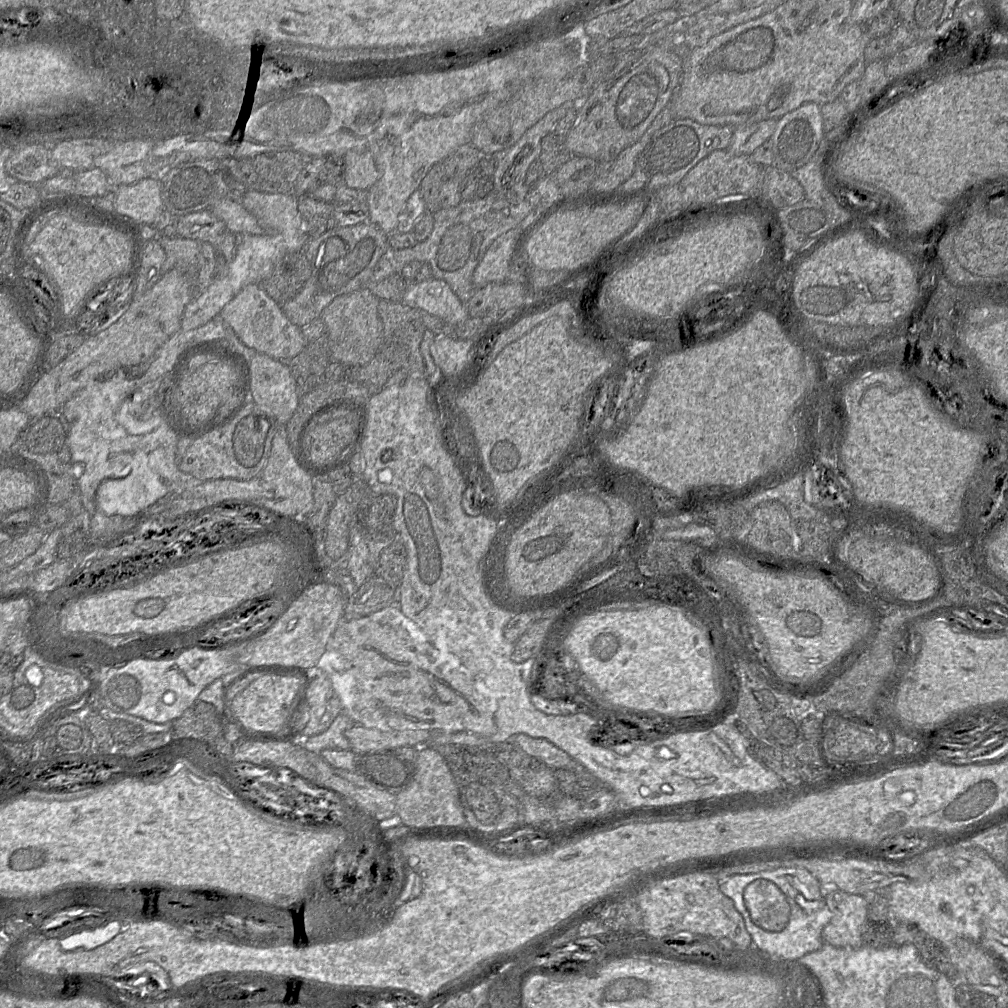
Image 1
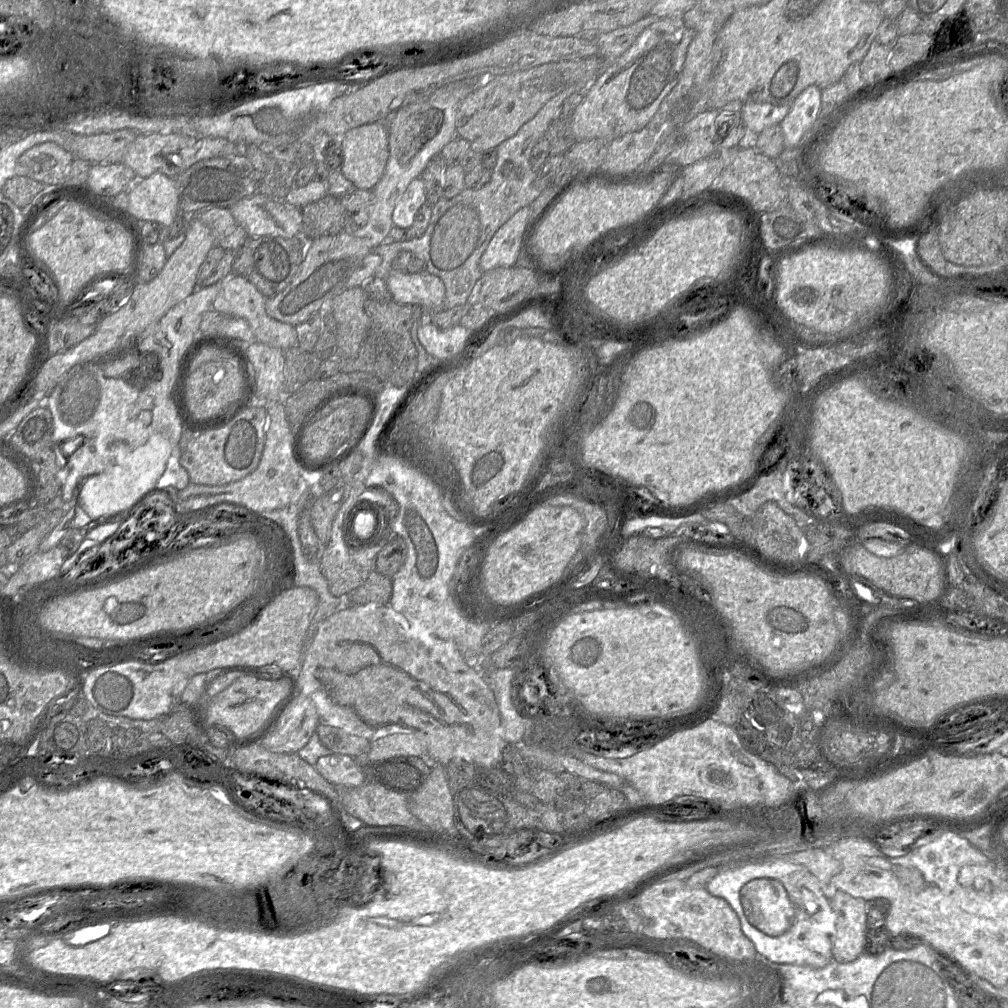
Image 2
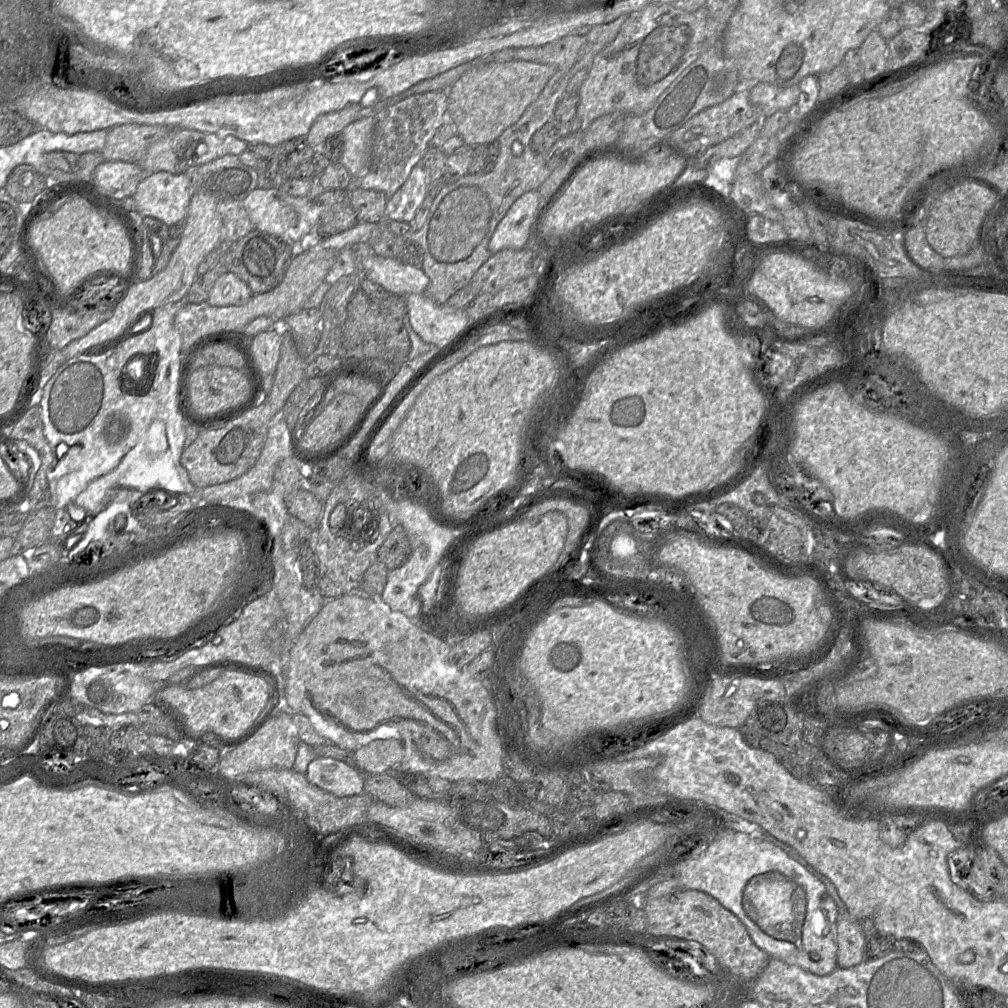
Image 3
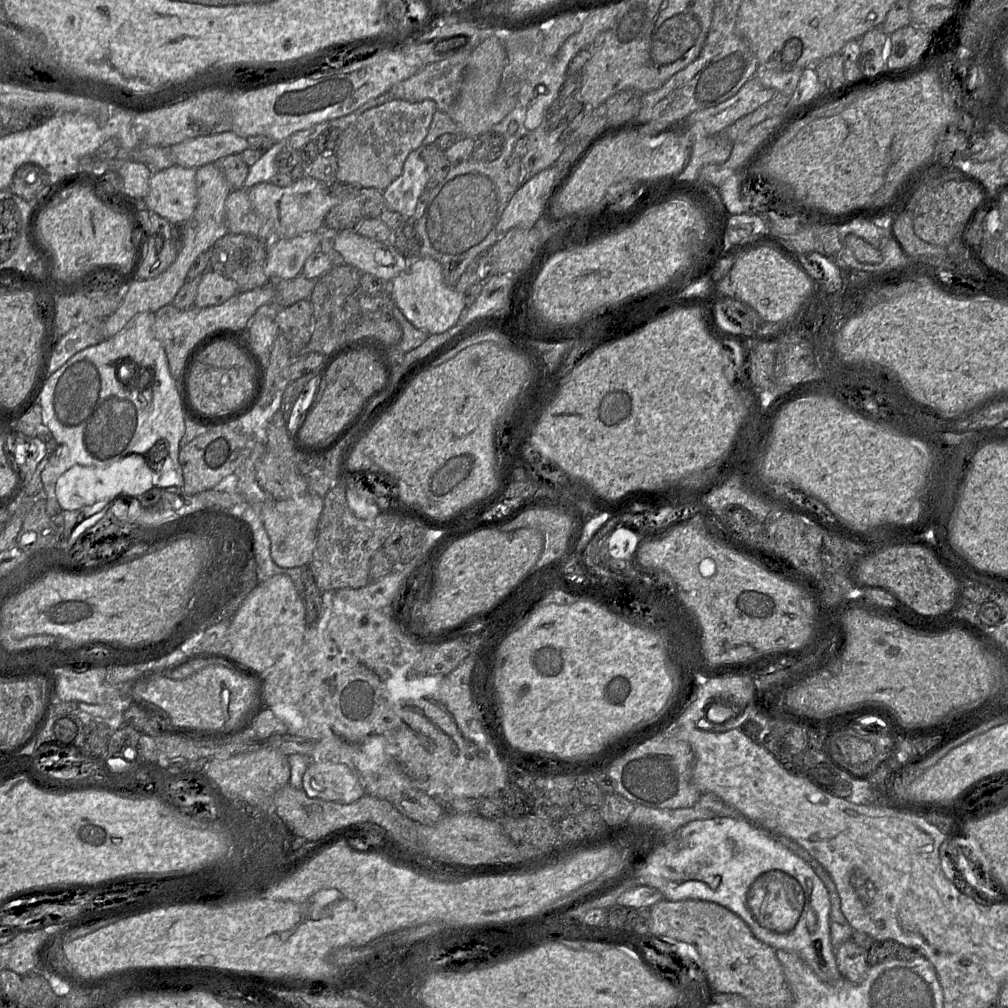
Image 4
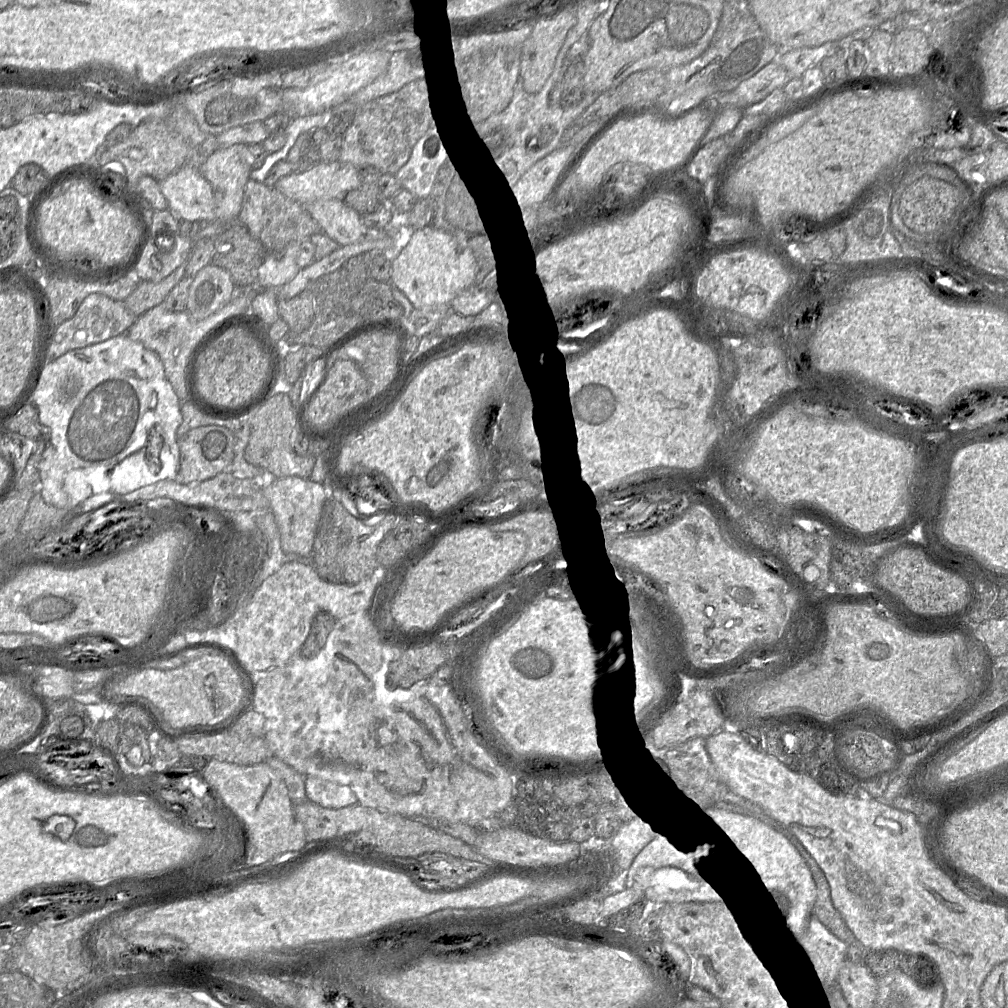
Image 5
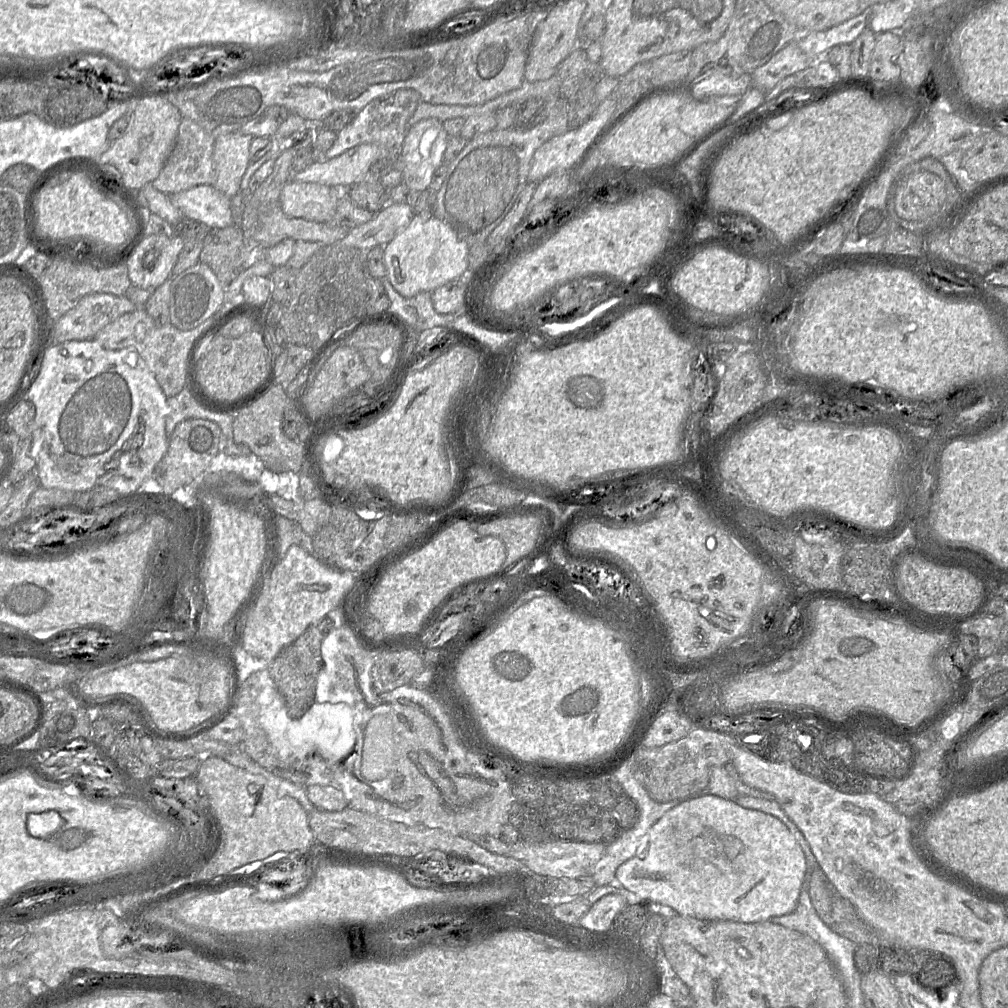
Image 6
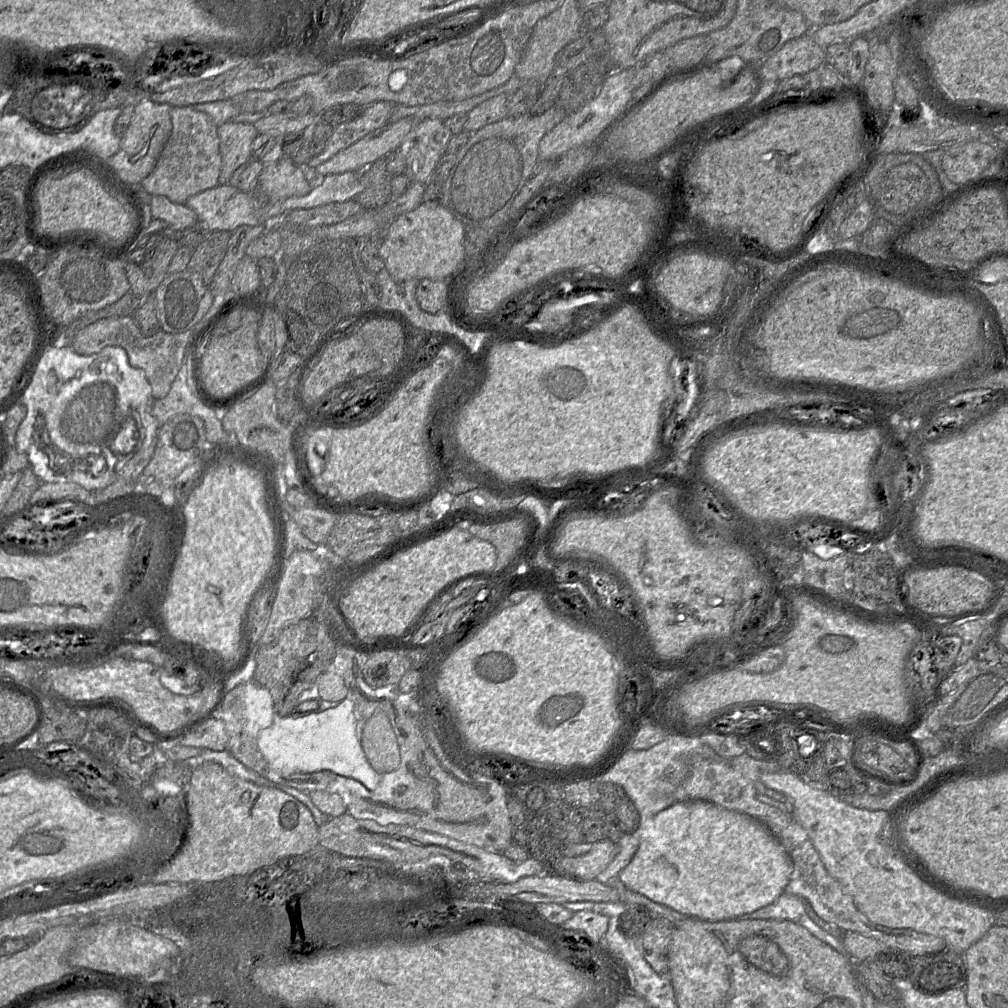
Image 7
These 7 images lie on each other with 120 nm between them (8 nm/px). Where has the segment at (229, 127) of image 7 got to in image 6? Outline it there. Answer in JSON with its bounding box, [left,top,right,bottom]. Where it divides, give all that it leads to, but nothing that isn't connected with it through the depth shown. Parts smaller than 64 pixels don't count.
[213,132,253,199]

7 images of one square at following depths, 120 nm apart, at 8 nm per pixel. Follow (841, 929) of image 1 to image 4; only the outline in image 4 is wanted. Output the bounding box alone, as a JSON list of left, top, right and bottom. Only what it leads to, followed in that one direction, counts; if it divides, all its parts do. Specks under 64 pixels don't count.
[835,939,869,983]

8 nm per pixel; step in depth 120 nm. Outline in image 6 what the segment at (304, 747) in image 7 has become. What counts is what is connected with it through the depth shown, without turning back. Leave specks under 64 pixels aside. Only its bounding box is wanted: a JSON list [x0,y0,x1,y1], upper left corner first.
[286,703,369,782]

